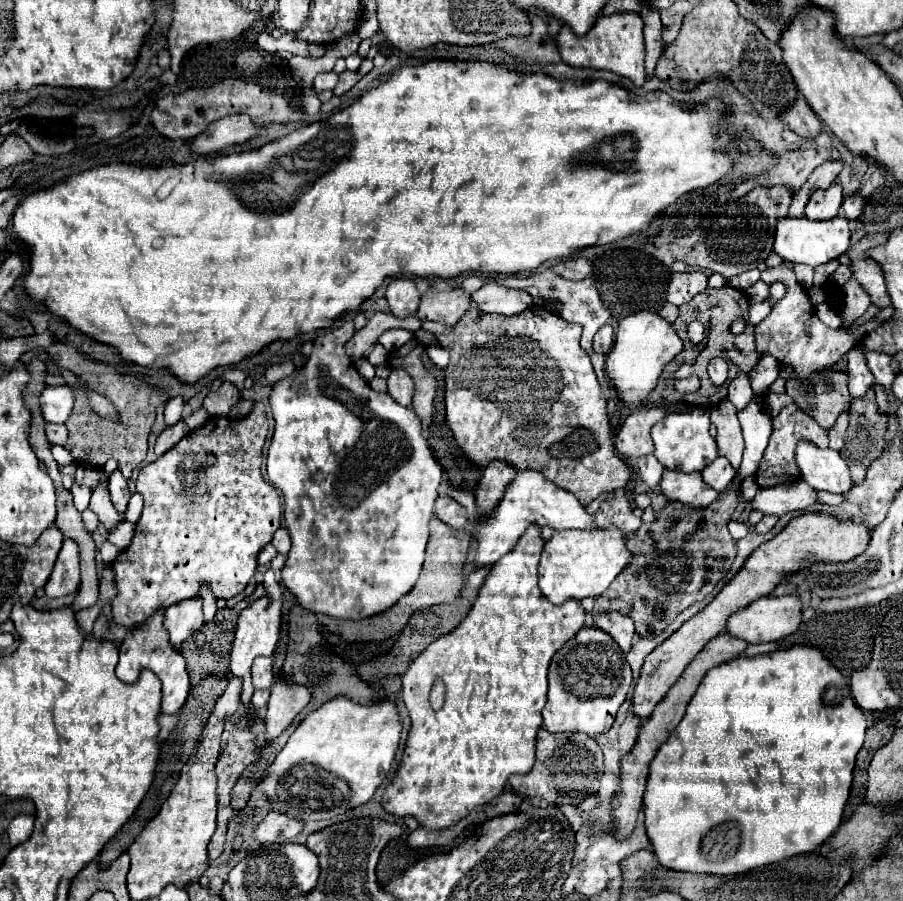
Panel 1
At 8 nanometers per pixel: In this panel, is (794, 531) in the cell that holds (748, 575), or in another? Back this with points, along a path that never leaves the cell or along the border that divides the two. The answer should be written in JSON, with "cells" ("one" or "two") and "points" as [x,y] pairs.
{"cells":"one","points":[[756,575],[760,568],[785,554]]}

